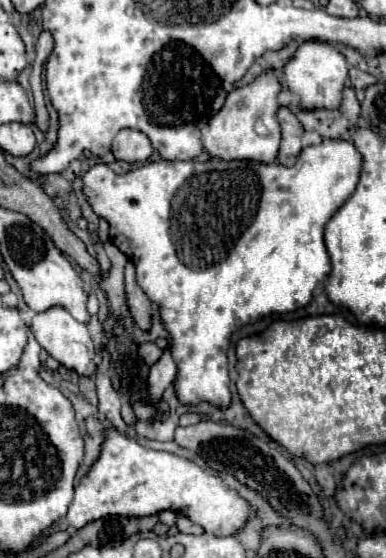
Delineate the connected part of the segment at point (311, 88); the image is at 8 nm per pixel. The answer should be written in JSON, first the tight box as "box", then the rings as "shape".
{"box":[284,39,348,109],"shape":[[[308,39],[296,49],[294,57],[286,63],[284,79],[288,89],[302,97],[302,109],[314,109],[314,107],[336,109],[342,101],[342,87],[348,81],[346,57],[332,43]]]}

